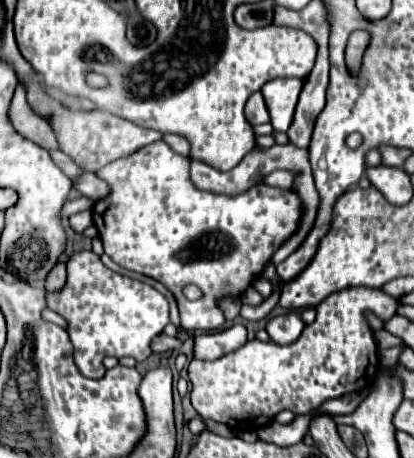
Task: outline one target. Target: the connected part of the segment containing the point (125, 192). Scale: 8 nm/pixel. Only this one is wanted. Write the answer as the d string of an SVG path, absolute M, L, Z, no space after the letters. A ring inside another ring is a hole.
M155 141L149 147L133 153L131 157L117 159L95 175L109 183L109 195L101 197L93 205L93 223L103 241L105 253L121 267L153 277L163 283L179 305L179 317L183 329L211 331L225 323L223 311L219 309L221 299L235 299L245 293L247 287L257 281L273 257L273 253L299 229L303 205L293 189L277 189L265 183L251 187L243 195L233 199L223 195L207 195L199 191L189 179L189 159L175 153L165 141ZM185 285L197 285L203 291L199 301L189 301L183 295Z

